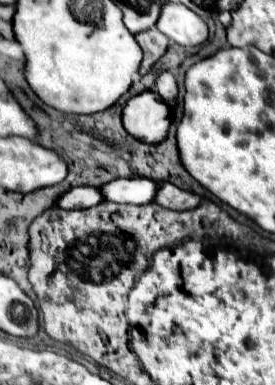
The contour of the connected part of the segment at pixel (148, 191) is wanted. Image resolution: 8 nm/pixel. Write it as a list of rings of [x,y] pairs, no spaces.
[[[117,178],[99,188],[103,200],[115,204],[149,204],[155,198],[157,182],[149,178]]]

